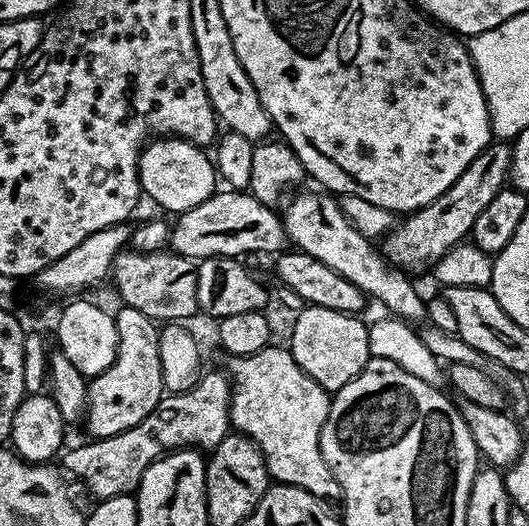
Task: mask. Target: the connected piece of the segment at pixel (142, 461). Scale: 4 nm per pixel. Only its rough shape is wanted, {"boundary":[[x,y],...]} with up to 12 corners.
{"boundary":[[228,374],[106,439],[60,456],[94,500],[136,492],[178,449],[214,451],[231,433]]}

